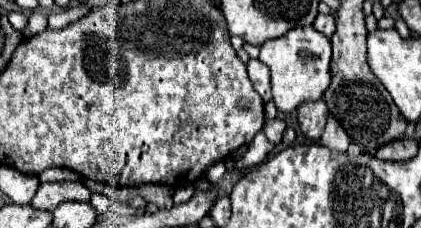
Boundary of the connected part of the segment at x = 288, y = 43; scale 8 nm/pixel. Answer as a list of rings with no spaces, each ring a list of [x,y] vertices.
[[[298,26],[280,38],[266,40],[260,46],[258,60],[270,68],[272,100],[280,112],[290,112],[306,100],[322,98],[330,84],[330,40],[316,32],[314,26]]]

